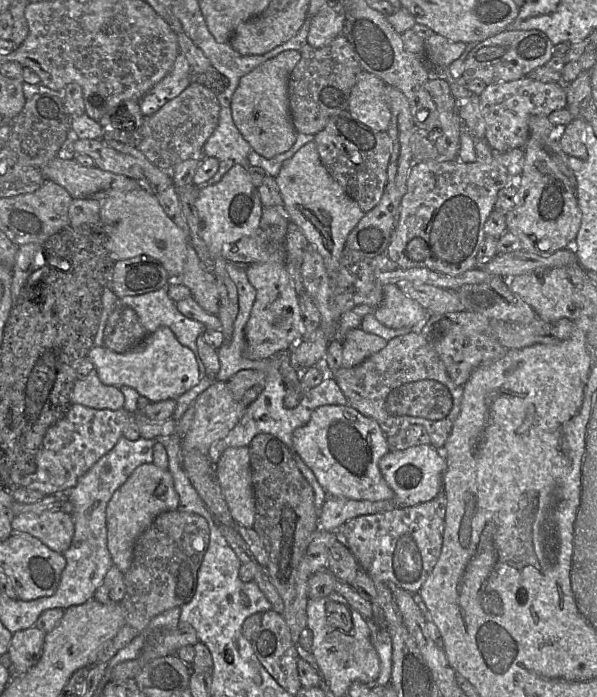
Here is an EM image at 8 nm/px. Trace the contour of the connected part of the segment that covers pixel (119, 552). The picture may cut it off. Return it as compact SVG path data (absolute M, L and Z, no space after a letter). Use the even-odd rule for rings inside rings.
M142 464L134 470L127 481L112 495L106 508L107 547L113 564L125 573L132 562L133 548L136 539L145 531L159 514L177 510L179 495L174 487L174 480L169 470L162 470L154 464Z

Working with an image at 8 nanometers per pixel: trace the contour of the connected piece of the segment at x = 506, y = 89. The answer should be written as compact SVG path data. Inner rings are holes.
M527 75L517 80L489 84L479 96L486 125L485 140L494 153L523 148L530 131L528 119L532 115L548 116L567 106L567 90L556 83L544 83Z

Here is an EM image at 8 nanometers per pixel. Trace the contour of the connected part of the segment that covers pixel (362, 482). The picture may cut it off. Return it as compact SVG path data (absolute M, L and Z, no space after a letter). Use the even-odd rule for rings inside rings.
M349 405L316 408L308 423L293 432L293 444L329 496L380 501L394 497L379 469L380 459L390 452L387 436L376 420Z

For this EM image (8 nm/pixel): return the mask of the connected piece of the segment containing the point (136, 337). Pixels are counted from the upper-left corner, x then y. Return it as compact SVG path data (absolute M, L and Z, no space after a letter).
M123 307L113 332L104 338L104 347L116 353L127 353L139 346L148 334L136 312Z

